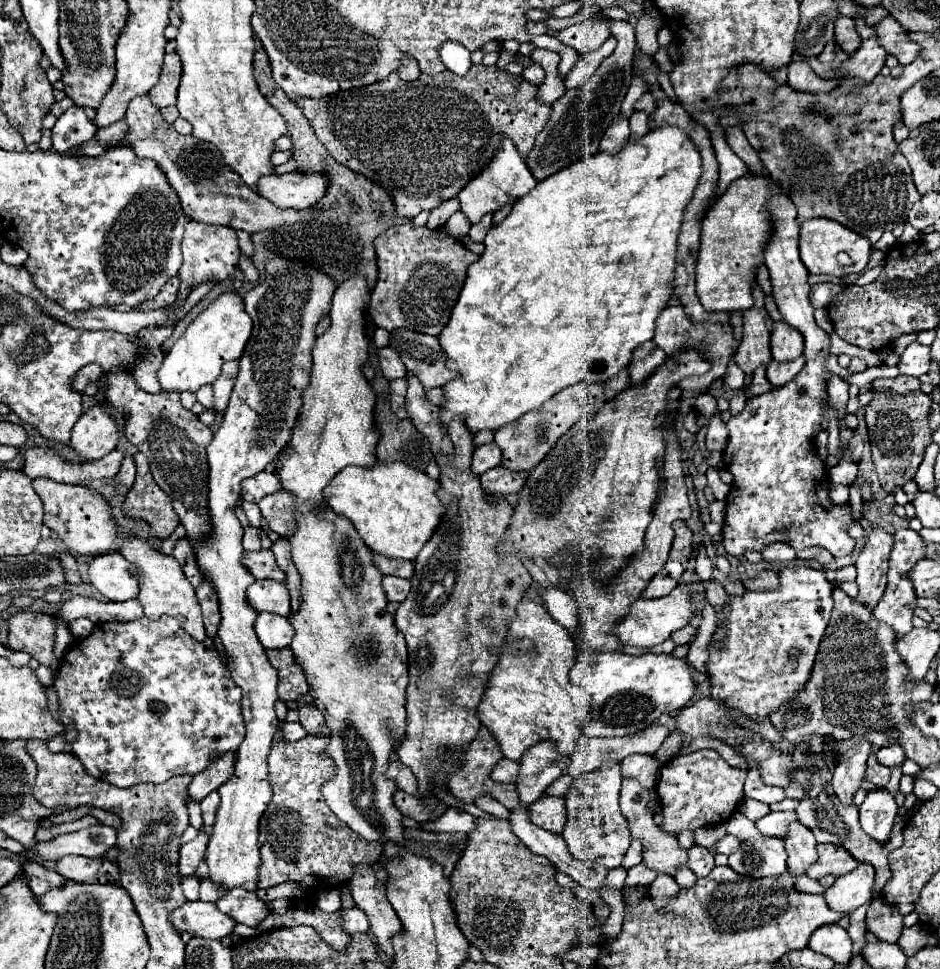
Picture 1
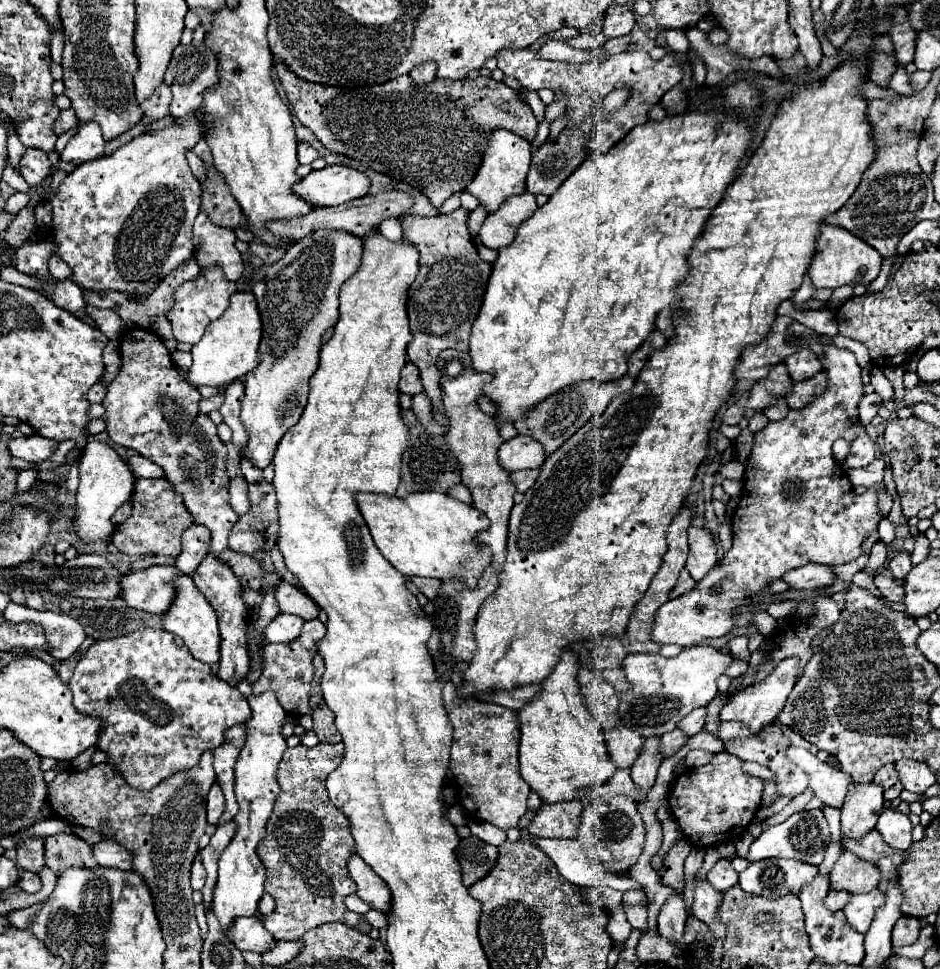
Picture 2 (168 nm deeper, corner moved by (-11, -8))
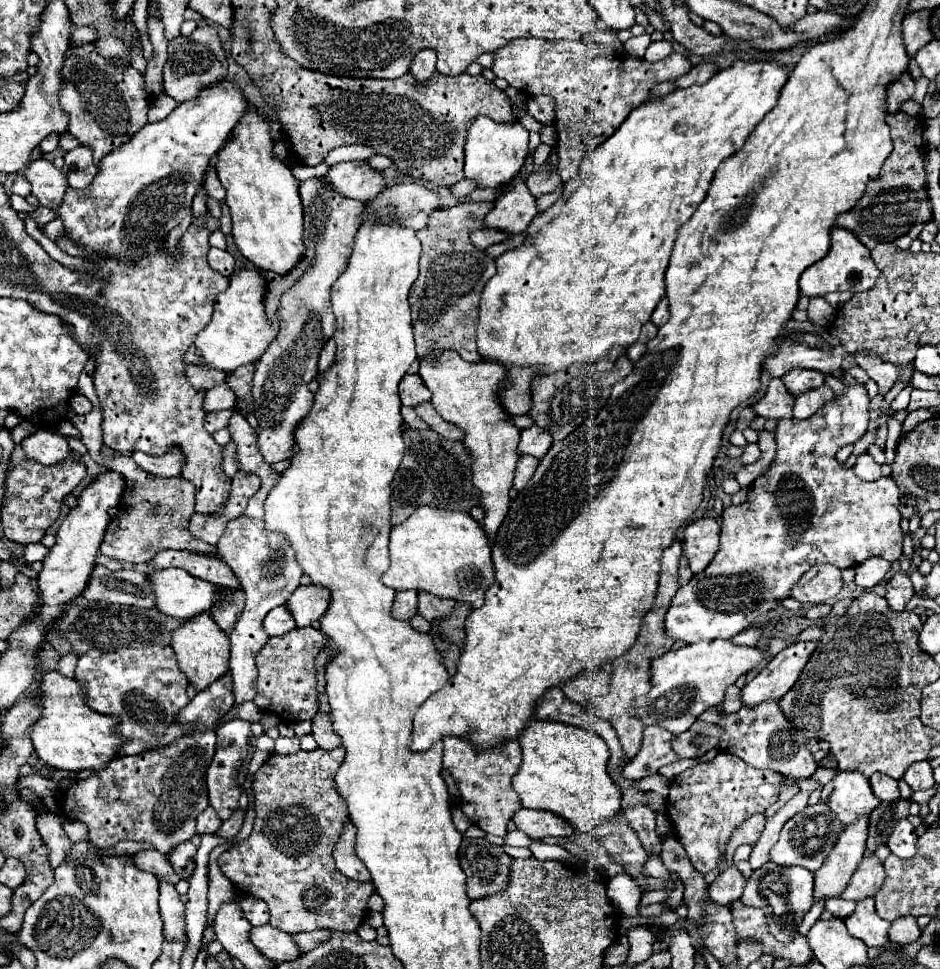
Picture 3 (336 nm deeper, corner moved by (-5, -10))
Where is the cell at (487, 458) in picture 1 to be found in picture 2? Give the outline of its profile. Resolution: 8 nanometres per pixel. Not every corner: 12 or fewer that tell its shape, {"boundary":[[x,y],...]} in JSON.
{"boundary":[[530,436],[506,440],[500,464],[514,472],[540,468],[544,448]]}

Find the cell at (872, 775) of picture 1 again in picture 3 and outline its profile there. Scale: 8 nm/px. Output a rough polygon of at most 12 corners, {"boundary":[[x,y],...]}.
{"boundary":[[874,772],[870,776],[876,798],[900,798],[898,780]]}

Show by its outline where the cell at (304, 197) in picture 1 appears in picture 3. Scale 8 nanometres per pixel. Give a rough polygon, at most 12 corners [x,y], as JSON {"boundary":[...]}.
{"boundary":[[366,162],[334,164],[324,176],[338,194],[360,202],[386,188]]}

